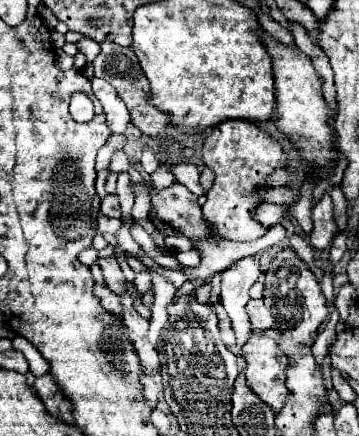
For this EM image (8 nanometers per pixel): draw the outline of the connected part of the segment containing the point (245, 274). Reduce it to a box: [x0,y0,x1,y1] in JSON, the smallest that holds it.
[220,256,262,350]

